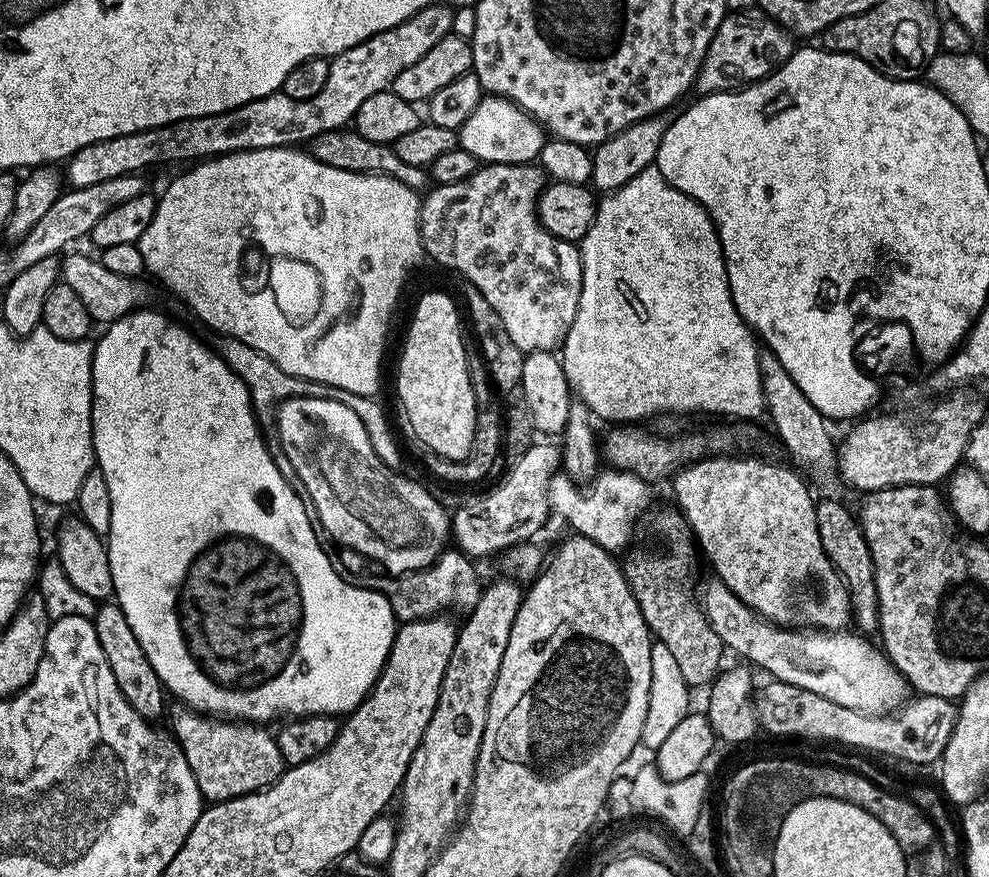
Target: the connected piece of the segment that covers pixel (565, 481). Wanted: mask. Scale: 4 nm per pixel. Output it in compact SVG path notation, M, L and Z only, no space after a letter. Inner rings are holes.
M601 470L583 487L568 476L557 474L548 484L548 503L551 511L555 515L557 512L572 527L573 533L590 538L598 542L598 546L616 554L619 553L619 548L624 550L629 547L637 531L638 521L649 511L648 488L650 488L649 481L629 472ZM632 531L634 531L633 536Z

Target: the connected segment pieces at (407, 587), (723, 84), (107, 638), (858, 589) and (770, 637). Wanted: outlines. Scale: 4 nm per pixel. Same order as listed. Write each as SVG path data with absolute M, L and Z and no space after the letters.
M445 550L428 568L420 572L409 572L403 577L404 588L383 589L383 594L390 602L392 613L397 621L424 620L428 617L439 617L453 608L459 614L467 613L478 602L482 591L480 576L471 559L459 550Z
M759 6L741 12L729 12L722 26L718 26L710 42L710 50L706 50L706 58L696 76L695 91L700 96L708 96L712 92L735 92L737 88L747 88L749 84L764 79L773 69L782 67L796 51L798 44L787 28L773 23L771 32L768 24L770 17Z
M104 602L99 605L96 616L91 617L94 630L98 634L98 642L102 646L102 654L106 654L106 662L110 662L110 671L114 673L114 682L118 682L118 690L134 706L136 713L149 722L156 722L160 715L165 715L164 683L154 674L154 666L150 666L150 658L146 658L146 650L134 638L134 630L130 630L130 622L126 622L126 614L122 614L119 604Z
M824 498L817 503L816 521L818 522L818 538L822 538L822 550L826 550L830 562L840 571L840 576L848 588L854 624L861 628L857 628L861 633L875 633L880 622L880 607L874 578L874 562L864 531L861 530L853 511L851 514L847 506L839 504L836 498Z
M709 580L704 588L702 607L714 634L722 638L729 653L737 652L742 659L749 660L744 661L749 665L765 668L771 679L802 686L802 690L822 694L822 698L838 702L838 706L864 712L867 716L887 716L909 699L908 681L875 643L864 641L867 639L863 635L851 636L848 630L826 632L777 626L741 602L721 580Z

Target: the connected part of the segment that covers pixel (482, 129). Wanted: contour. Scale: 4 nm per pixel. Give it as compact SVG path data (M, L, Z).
M485 95L474 106L474 114L458 130L459 147L465 148L481 164L531 164L539 157L546 133L516 104L503 96Z

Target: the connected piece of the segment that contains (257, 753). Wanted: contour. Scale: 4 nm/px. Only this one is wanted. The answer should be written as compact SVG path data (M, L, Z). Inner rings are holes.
M179 702L171 705L171 735L190 762L190 774L198 782L205 801L219 802L245 796L258 788L268 788L286 767L276 745L276 737L256 722L237 722L231 718L209 718L205 713Z

